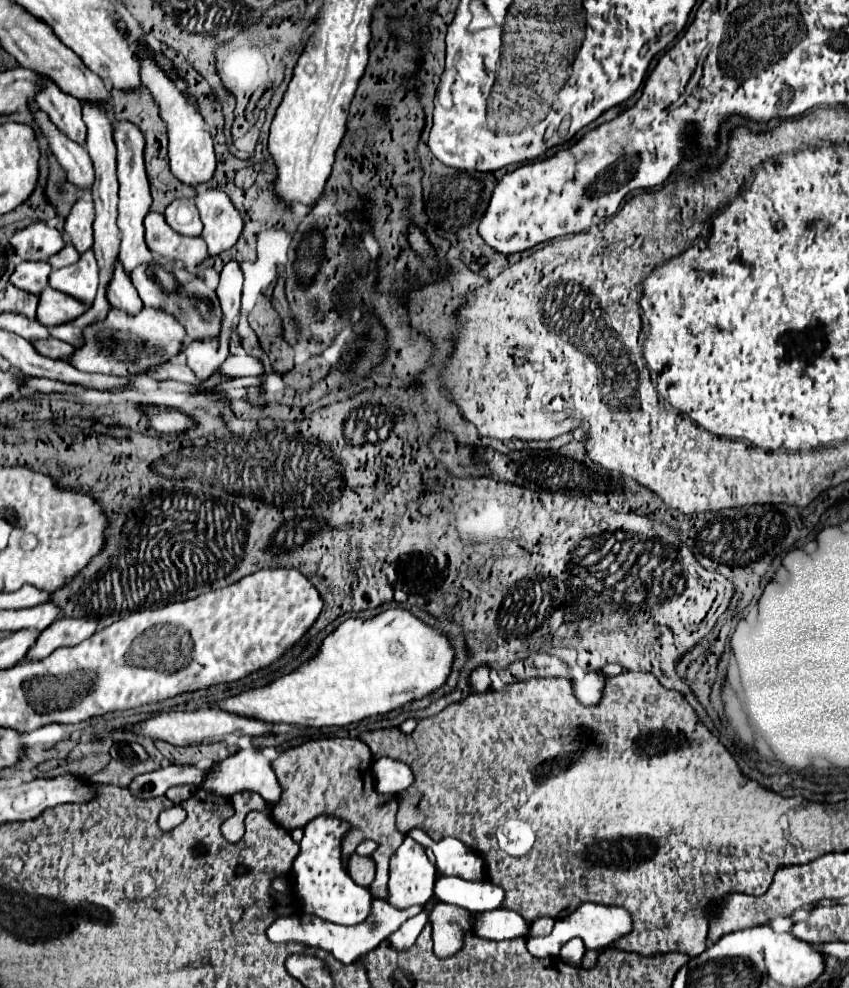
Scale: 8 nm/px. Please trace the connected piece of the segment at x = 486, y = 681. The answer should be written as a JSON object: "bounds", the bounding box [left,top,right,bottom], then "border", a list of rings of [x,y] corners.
{"bounds":[472,667,490,693],"border":[[[478,667],[474,673],[472,673],[472,687],[476,693],[484,693],[490,689],[490,669],[488,667]]]}

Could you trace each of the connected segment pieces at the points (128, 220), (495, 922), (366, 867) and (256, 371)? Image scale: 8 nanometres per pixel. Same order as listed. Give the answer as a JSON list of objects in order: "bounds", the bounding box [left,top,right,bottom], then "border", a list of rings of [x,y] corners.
[{"bounds":[112,119,152,273],"border":[[[112,119],[114,127],[114,143],[118,149],[118,183],[120,183],[120,201],[118,201],[118,229],[122,235],[120,243],[120,263],[124,265],[126,273],[130,273],[138,263],[150,263],[152,253],[144,243],[144,217],[150,211],[150,185],[146,177],[144,167],[144,135],[138,129],[138,125],[124,121],[124,119]]]},{"bounds":[474,909,530,941],"border":[[[496,909],[486,913],[474,913],[482,923],[478,923],[478,937],[504,941],[504,939],[516,939],[516,937],[528,937],[530,923],[510,909]]]},{"bounds":[346,853,376,887],"border":[[[352,853],[350,859],[346,861],[346,869],[348,869],[348,875],[362,887],[368,887],[374,881],[376,867],[374,867],[372,857],[360,857]]]},{"bounds":[218,355,262,377],"border":[[[240,355],[240,357],[228,357],[226,363],[222,363],[222,367],[218,369],[218,375],[224,377],[246,377],[246,375],[262,375],[262,363],[250,355]]]}]

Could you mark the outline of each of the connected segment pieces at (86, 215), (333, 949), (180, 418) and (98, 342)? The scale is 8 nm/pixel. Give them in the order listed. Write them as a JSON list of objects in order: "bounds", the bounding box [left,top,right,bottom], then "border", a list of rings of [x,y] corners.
[{"bounds":[64,199,94,253],"border":[[[80,199],[72,207],[64,225],[64,231],[72,235],[72,245],[76,247],[78,253],[84,253],[94,245],[92,223],[94,223],[94,203],[92,199]]]},{"bounds":[266,899,422,963],"border":[[[380,899],[373,900],[372,913],[370,917],[362,923],[362,927],[338,927],[336,923],[326,923],[322,919],[314,919],[306,913],[302,915],[294,915],[294,917],[278,917],[266,931],[268,939],[274,941],[274,943],[284,943],[284,941],[298,941],[298,943],[306,943],[306,945],[312,945],[312,947],[322,947],[326,951],[330,951],[338,961],[342,963],[352,963],[356,961],[360,955],[372,951],[376,945],[382,943],[382,941],[394,931],[398,930],[398,927],[402,925],[407,919],[422,912],[420,905],[412,906],[408,909],[396,909],[392,907],[390,903],[382,901]]]},{"bounds":[142,407,194,433],"border":[[[142,407],[142,413],[148,415],[152,427],[162,433],[180,433],[194,427],[194,421],[180,411],[166,411],[160,407]]]},{"bounds":[66,307,186,377],"border":[[[112,307],[106,319],[90,323],[90,327],[82,329],[82,347],[74,349],[74,353],[66,361],[84,373],[134,377],[176,357],[182,351],[184,339],[186,329],[178,323],[174,315],[162,309],[142,307],[140,313],[130,315],[122,309]]]}]

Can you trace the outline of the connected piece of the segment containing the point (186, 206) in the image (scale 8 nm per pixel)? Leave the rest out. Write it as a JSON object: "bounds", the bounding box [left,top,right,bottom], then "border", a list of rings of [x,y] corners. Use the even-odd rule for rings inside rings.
{"bounds":[164,199,202,237],"border":[[[174,199],[164,211],[166,223],[180,235],[196,237],[202,233],[202,221],[194,199]]]}

